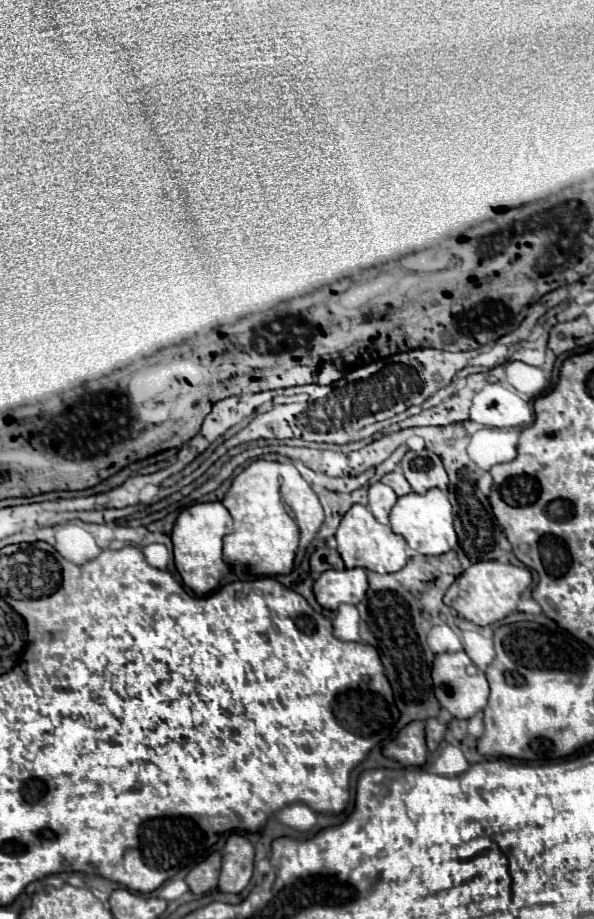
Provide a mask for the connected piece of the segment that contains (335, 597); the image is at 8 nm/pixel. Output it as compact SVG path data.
M361 567L343 569L343 571L325 571L315 581L317 603L325 609L337 609L341 603L357 603L366 599L367 571Z

